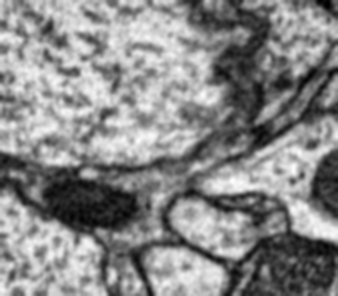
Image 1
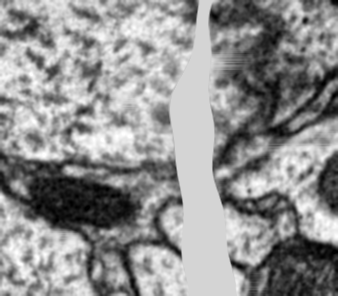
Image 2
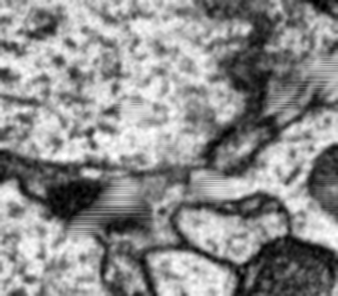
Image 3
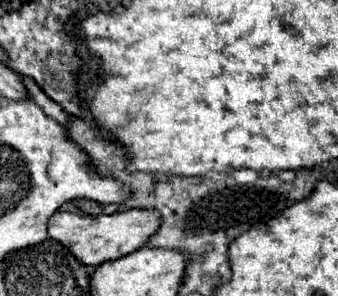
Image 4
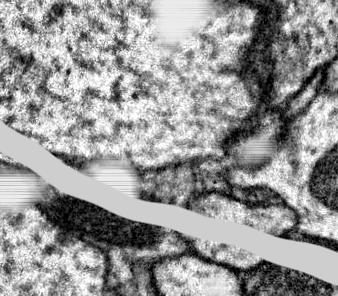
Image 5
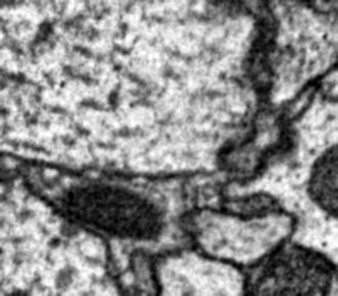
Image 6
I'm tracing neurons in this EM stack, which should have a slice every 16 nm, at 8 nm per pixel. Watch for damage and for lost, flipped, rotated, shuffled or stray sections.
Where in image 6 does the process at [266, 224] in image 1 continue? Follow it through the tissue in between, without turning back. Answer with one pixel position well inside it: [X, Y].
[243, 242]

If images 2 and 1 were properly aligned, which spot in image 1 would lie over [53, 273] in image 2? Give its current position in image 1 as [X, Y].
[67, 271]

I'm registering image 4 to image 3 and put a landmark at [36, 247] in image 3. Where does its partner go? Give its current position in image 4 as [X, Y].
[299, 246]

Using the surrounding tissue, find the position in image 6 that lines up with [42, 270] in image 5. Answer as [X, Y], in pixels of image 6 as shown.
[49, 262]

